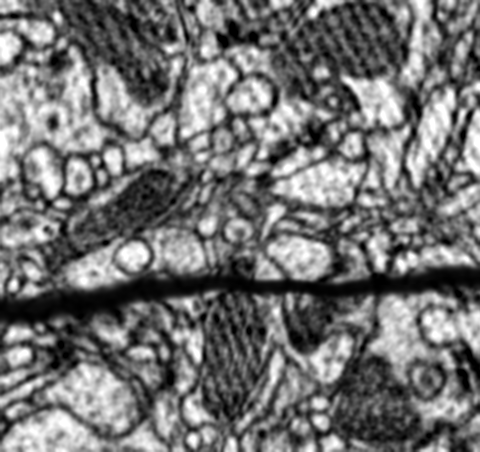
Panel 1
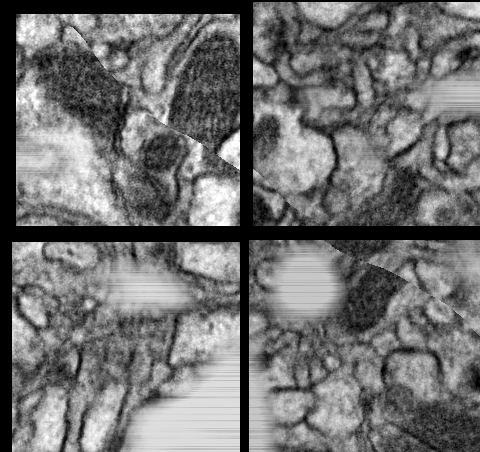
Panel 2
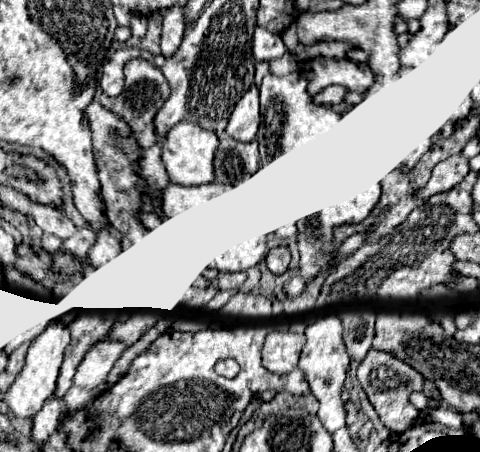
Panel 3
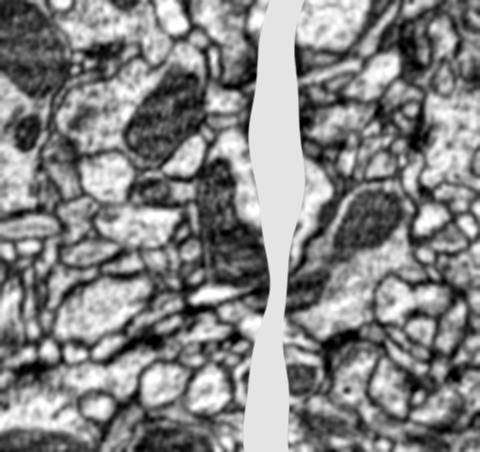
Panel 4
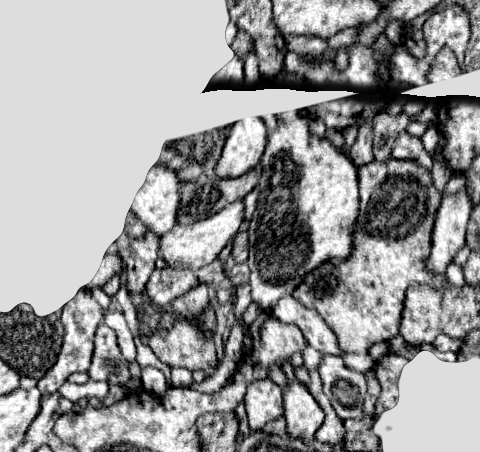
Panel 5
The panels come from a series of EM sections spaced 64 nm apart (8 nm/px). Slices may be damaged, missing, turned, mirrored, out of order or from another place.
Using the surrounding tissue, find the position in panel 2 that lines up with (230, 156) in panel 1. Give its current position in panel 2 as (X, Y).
(305, 350)

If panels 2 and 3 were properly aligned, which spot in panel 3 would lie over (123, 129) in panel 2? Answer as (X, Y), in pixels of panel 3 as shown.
(106, 63)

